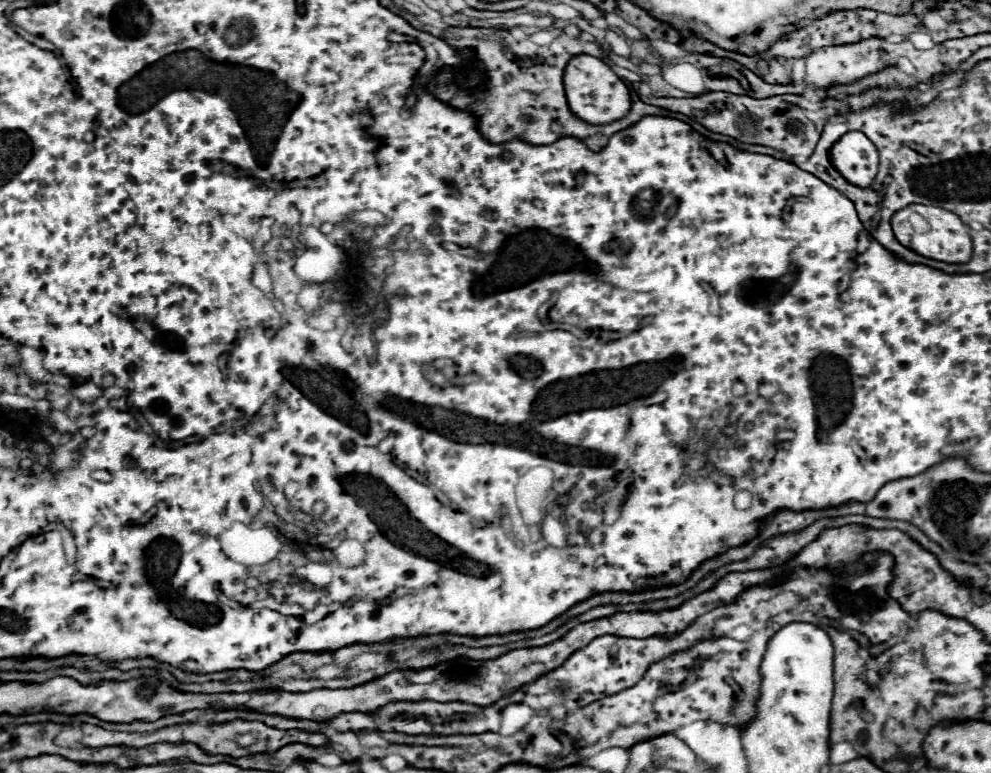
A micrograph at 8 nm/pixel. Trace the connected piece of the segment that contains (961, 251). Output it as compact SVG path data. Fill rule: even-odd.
M911 204L905 206L901 212L893 214L893 232L895 238L905 244L907 248L913 248L915 252L919 252L921 256L927 258L935 258L935 260L943 260L943 262L967 262L971 258L971 238L969 238L969 226L965 226L961 222L961 218L949 210L943 210L939 206L923 206L923 204ZM919 212L925 222L929 224L925 232L915 232L913 224L911 224L911 214Z

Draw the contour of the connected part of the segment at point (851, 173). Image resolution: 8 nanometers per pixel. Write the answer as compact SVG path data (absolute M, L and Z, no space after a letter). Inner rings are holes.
M847 132L831 148L831 162L849 183L866 188L878 172L879 154L863 132Z

